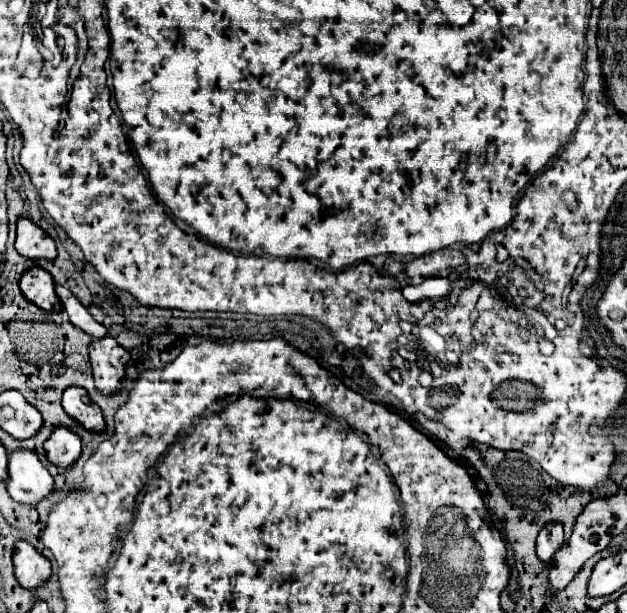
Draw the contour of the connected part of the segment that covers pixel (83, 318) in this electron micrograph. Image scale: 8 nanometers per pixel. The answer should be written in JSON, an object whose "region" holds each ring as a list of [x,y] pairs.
{"region":[[[56,285],[56,293],[58,293],[58,299],[62,303],[62,309],[68,313],[68,317],[70,317],[70,321],[74,325],[78,325],[82,331],[90,333],[96,339],[100,339],[100,337],[104,337],[108,333],[108,329],[102,323],[94,321],[94,317],[90,317],[88,309],[66,287]]]}

